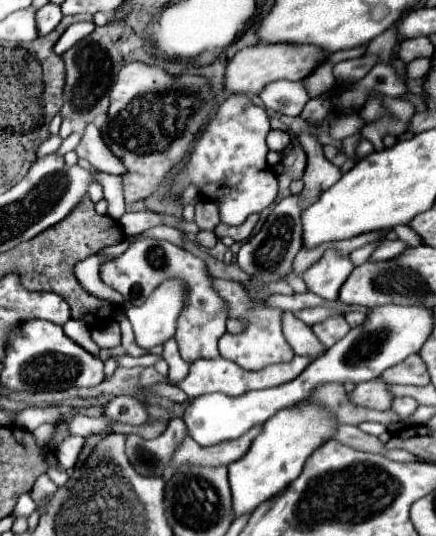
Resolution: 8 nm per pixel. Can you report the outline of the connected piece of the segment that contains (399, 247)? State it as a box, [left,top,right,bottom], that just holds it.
[370,240,406,262]

